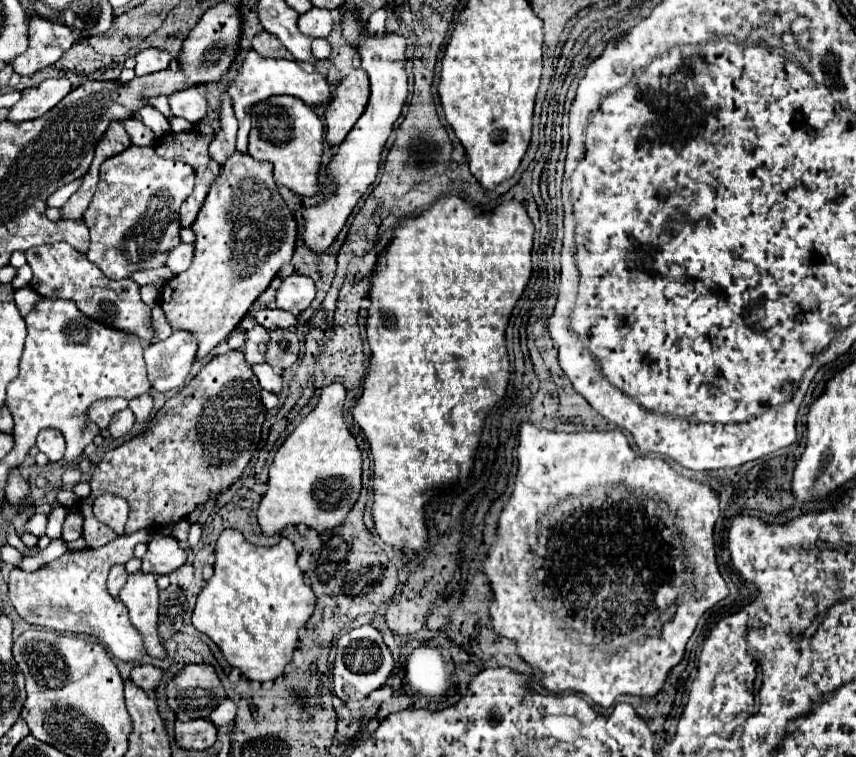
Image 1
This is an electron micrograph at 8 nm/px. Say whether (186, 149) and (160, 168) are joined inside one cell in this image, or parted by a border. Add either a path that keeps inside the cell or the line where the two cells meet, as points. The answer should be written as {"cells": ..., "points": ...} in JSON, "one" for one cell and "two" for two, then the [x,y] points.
{"cells":"two","points":[[154,146],[156,153],[160,157],[169,160],[182,160],[189,163],[195,169],[194,190],[183,202],[180,209],[179,222],[181,228]]}

